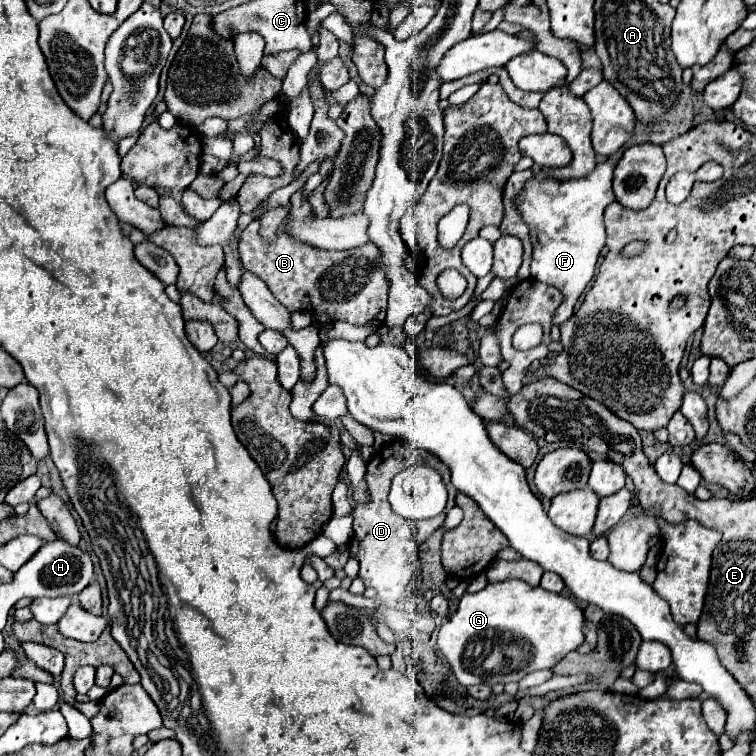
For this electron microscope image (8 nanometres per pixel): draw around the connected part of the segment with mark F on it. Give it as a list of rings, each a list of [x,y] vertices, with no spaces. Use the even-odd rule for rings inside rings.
[[[608,158],[608,160],[600,162],[594,168],[594,172],[590,172],[584,178],[576,178],[576,180],[552,178],[542,168],[538,174],[532,174],[528,178],[528,182],[524,184],[522,192],[512,198],[514,208],[518,210],[518,214],[522,216],[522,220],[530,228],[530,240],[532,240],[532,246],[534,246],[532,278],[536,278],[536,280],[540,280],[540,282],[544,282],[548,286],[558,288],[562,292],[562,296],[564,296],[564,304],[560,304],[560,308],[556,308],[556,312],[552,316],[552,324],[556,324],[556,326],[572,316],[576,300],[580,298],[586,284],[594,276],[596,260],[598,260],[598,254],[604,248],[604,240],[606,240],[602,214],[604,214],[604,208],[614,202],[614,192],[612,192],[612,172],[614,172],[614,168],[616,168],[616,162],[612,158]]]

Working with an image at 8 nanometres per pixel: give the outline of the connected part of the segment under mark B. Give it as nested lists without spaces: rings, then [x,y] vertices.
[[[256,220],[244,230],[244,234],[240,238],[240,260],[242,260],[244,268],[248,268],[248,272],[256,274],[258,278],[262,278],[266,282],[266,286],[276,296],[276,300],[290,312],[308,310],[310,302],[332,302],[332,314],[336,314],[338,320],[344,320],[344,322],[350,322],[356,326],[376,322],[380,312],[382,312],[382,322],[386,318],[390,284],[388,284],[382,252],[374,244],[366,244],[366,246],[342,250],[342,252],[330,252],[330,250],[312,248],[308,244],[298,244],[298,240],[284,236],[284,232],[280,232],[280,230],[276,232],[276,240],[264,240],[260,236],[260,222]]]

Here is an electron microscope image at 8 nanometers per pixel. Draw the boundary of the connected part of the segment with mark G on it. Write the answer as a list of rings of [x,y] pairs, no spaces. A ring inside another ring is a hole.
[[[504,580],[504,582],[488,582],[480,592],[464,594],[456,614],[440,626],[438,632],[438,648],[448,660],[456,680],[464,686],[472,684],[508,684],[520,682],[526,674],[534,670],[554,668],[568,652],[576,650],[584,642],[584,610],[582,606],[562,594],[548,592],[540,586],[532,588],[522,580]],[[512,660],[512,676],[504,676],[508,672],[508,662]]]

